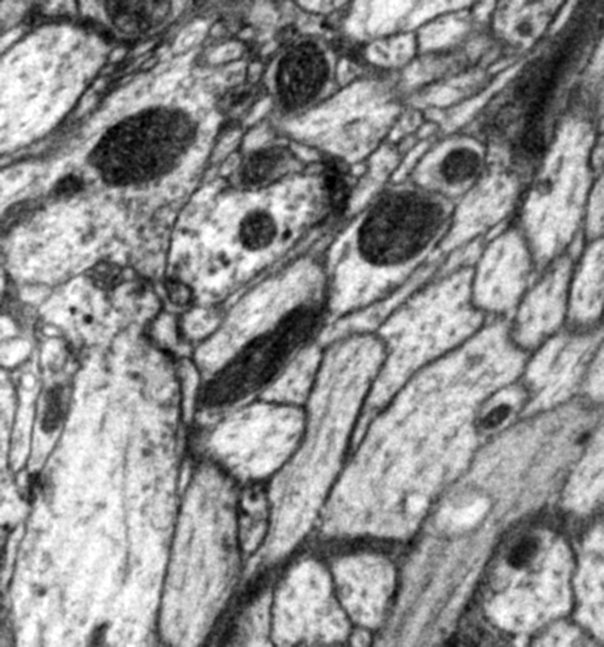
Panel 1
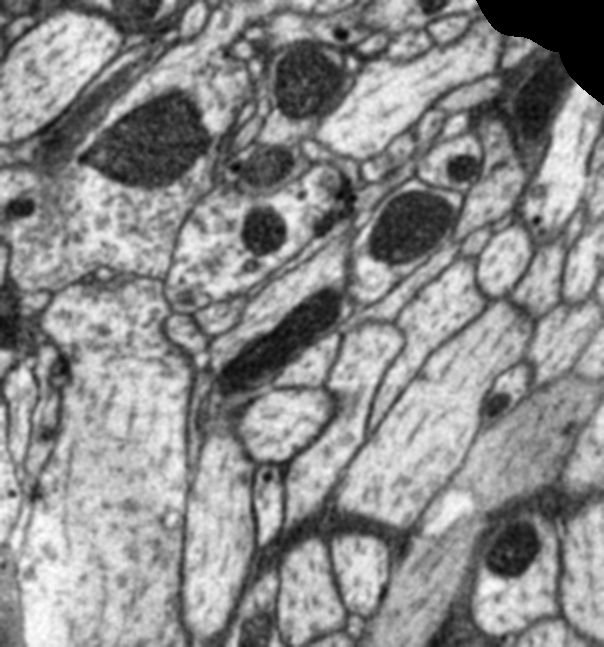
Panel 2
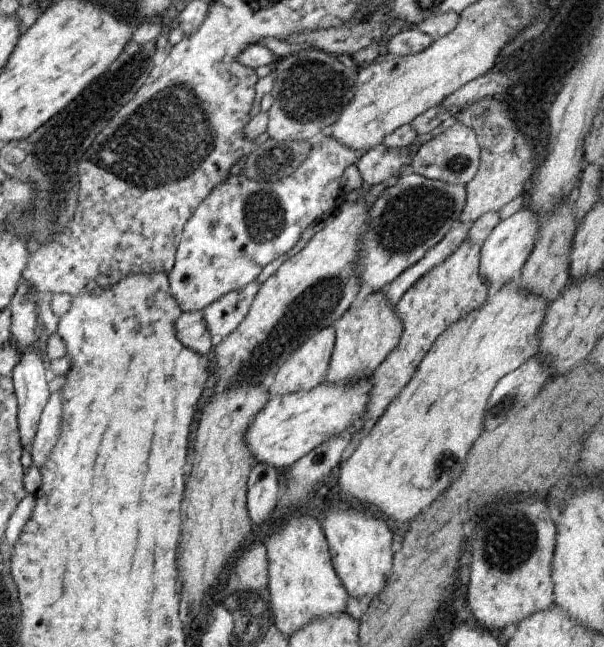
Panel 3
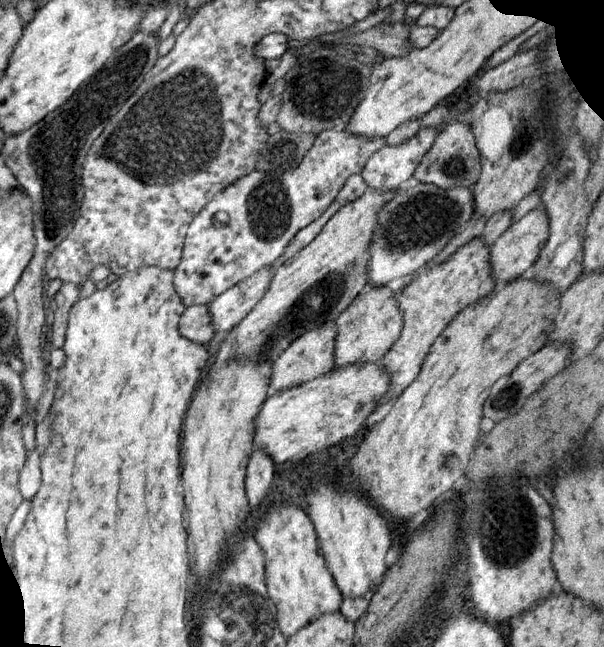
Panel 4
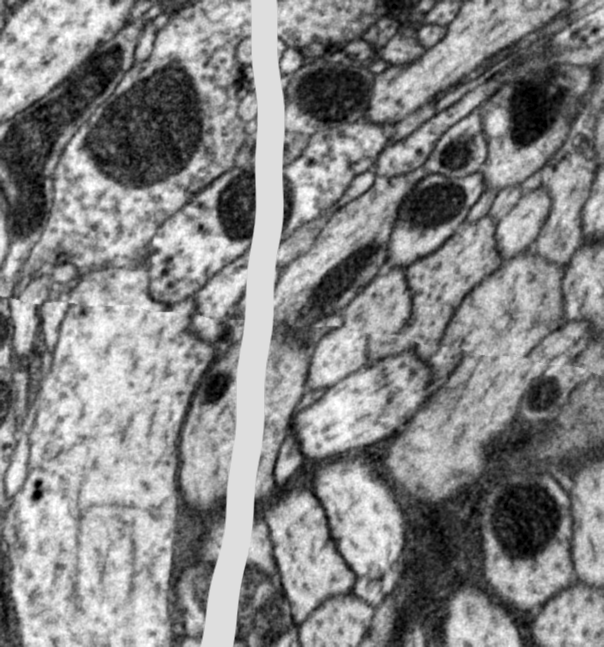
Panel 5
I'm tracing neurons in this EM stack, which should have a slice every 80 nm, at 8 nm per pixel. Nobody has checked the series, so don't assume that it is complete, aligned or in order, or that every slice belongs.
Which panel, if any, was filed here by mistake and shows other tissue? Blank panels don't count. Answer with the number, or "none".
none

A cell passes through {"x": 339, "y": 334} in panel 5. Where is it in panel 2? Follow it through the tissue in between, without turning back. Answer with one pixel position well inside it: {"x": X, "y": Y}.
{"x": 308, "y": 371}

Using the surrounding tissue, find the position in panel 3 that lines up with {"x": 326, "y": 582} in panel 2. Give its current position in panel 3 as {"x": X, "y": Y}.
{"x": 327, "y": 576}

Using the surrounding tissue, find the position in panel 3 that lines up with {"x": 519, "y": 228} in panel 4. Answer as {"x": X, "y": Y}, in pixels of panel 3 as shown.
{"x": 516, "y": 217}

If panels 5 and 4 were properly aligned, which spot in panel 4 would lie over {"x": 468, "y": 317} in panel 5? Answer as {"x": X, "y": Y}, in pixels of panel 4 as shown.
{"x": 463, "y": 323}

